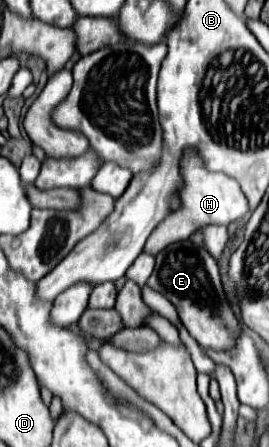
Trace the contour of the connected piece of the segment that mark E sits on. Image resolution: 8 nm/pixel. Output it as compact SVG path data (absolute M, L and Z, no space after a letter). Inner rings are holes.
M190 241L168 245L156 255L156 269L146 285L162 293L176 307L182 325L202 349L230 351L236 345L238 335L242 333L242 323L232 311L230 301L224 293L218 263L206 249L192 247Z

